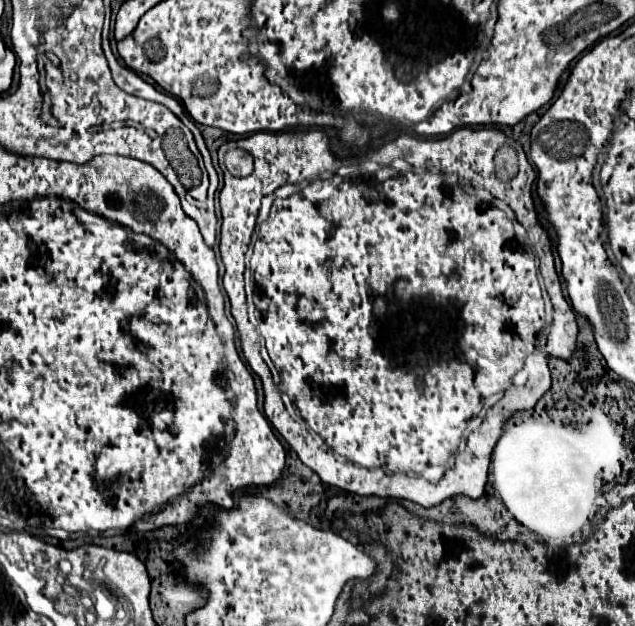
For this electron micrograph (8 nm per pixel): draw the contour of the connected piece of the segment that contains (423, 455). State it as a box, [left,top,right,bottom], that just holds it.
[218,128,578,508]

